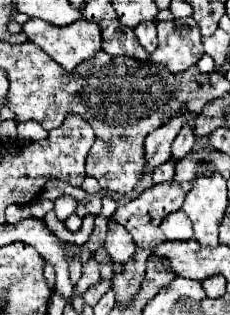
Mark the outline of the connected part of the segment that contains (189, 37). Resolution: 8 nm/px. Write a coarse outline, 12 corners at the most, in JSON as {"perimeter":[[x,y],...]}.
{"perimeter":[[193,18],[157,22],[151,60],[173,74],[203,56]]}

